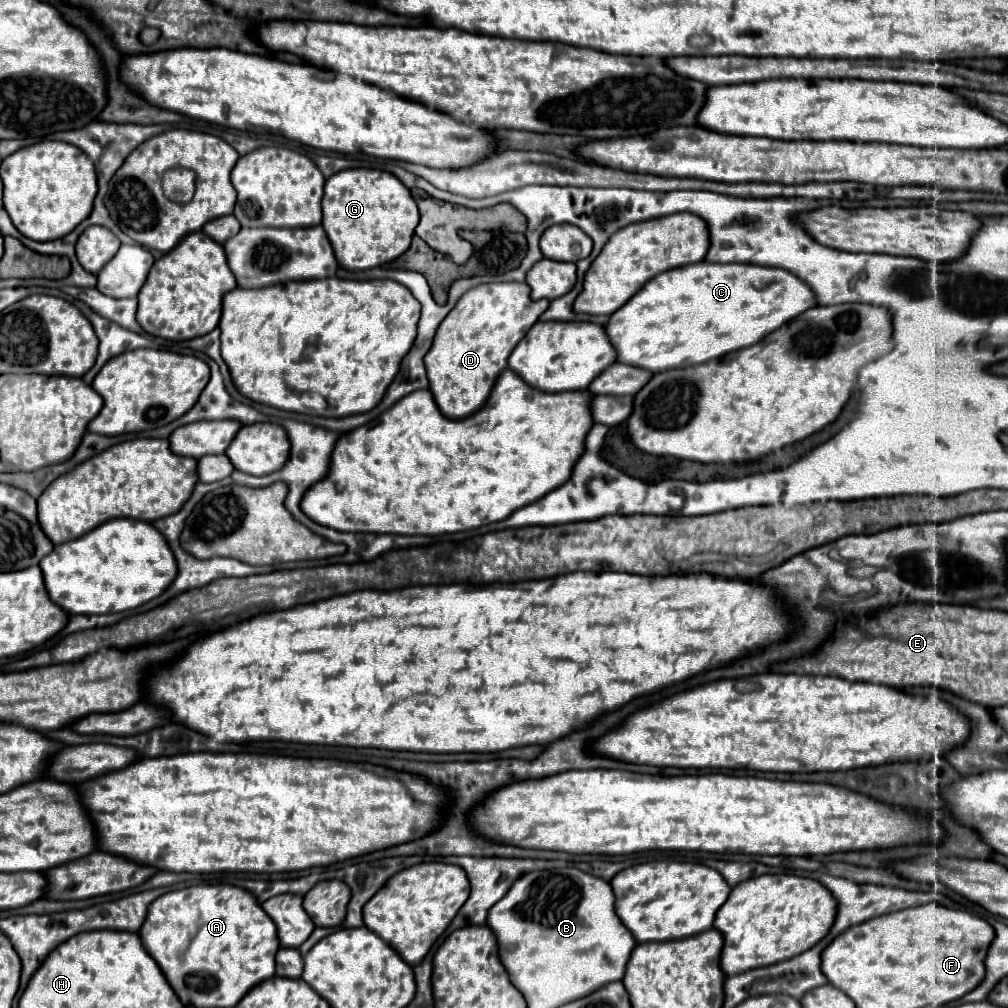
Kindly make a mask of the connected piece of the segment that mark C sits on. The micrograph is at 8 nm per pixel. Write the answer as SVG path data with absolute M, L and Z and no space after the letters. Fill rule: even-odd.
M693 263L677 269L669 269L653 277L639 293L635 293L621 309L617 309L609 323L607 335L617 349L617 361L643 367L651 373L659 373L675 367L699 365L731 351L759 343L781 325L789 323L803 311L815 307L815 293L791 271L779 267L747 265L747 263Z

